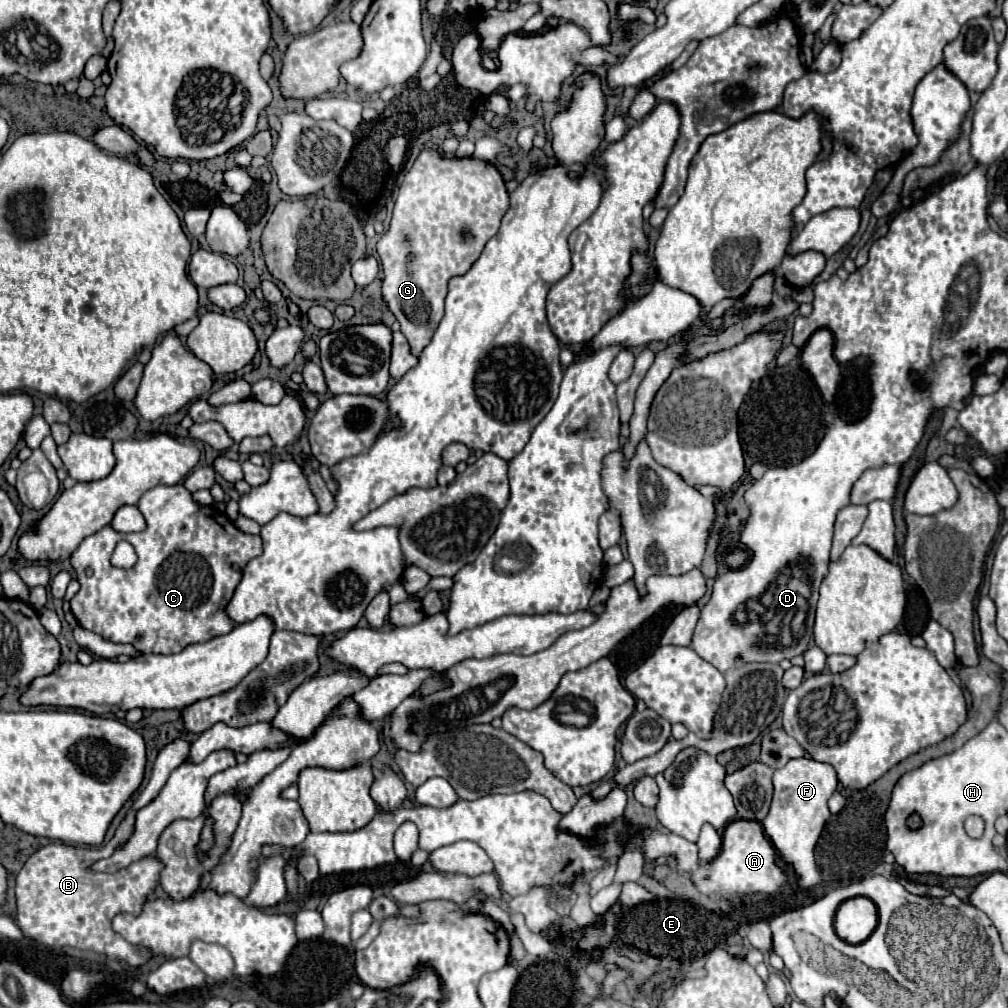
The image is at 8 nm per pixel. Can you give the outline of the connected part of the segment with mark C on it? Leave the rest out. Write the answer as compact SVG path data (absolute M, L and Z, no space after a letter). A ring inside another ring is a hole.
M181 484L155 486L141 496L137 506L147 522L147 528L143 532L117 534L117 530L105 526L85 538L73 552L71 564L81 584L81 590L71 600L71 610L77 622L85 630L91 630L111 642L133 644L143 654L175 654L189 644L207 642L215 636L231 632L235 622L229 618L225 608L243 576L241 570L231 570L231 564L237 562L241 568L245 568L251 558L259 556L263 552L261 536L241 532L223 512L213 506L197 504L191 498L191 492L187 492L187 488ZM121 540L133 544L139 556L137 564L131 570L115 568L111 564L111 554ZM85 568L91 570L89 576L85 574Z

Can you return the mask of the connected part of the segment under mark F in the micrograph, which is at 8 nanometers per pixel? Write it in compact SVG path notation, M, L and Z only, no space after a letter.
M789 760L783 768L777 768L773 772L773 784L775 784L775 794L771 802L771 810L765 816L763 830L769 836L771 844L787 862L795 874L797 874L797 884L801 890L813 888L819 882L819 870L815 864L815 844L825 828L825 822L829 820L829 808L827 800L837 788L837 776L835 770L829 764L819 764L817 760Z

